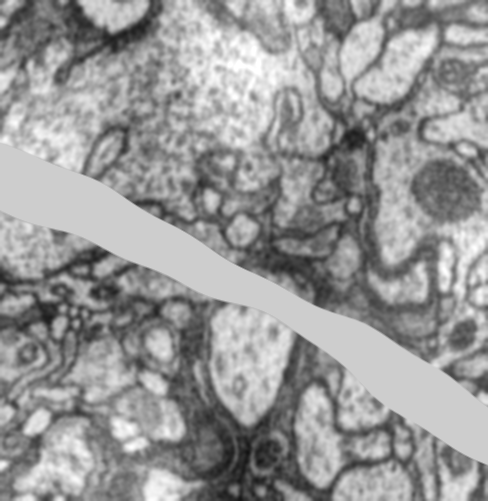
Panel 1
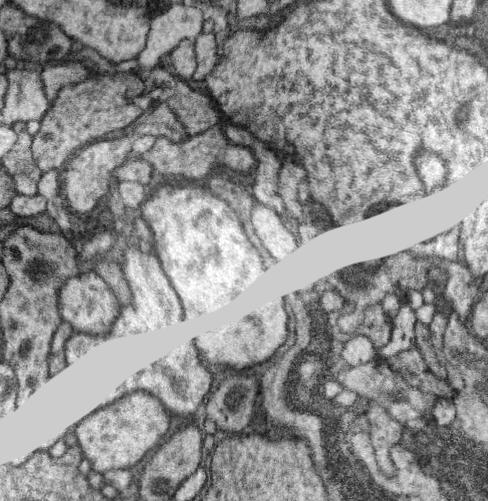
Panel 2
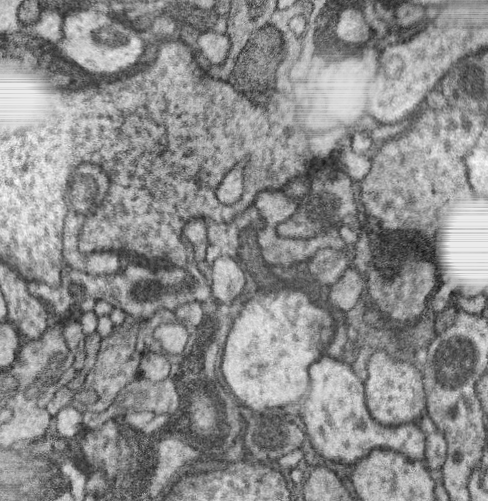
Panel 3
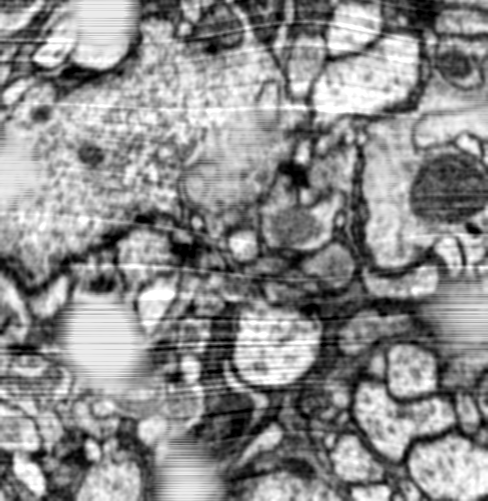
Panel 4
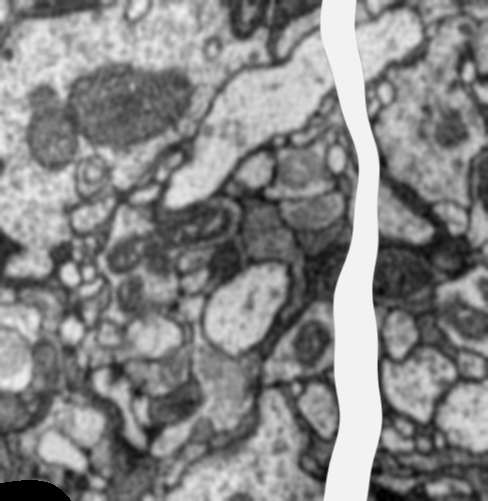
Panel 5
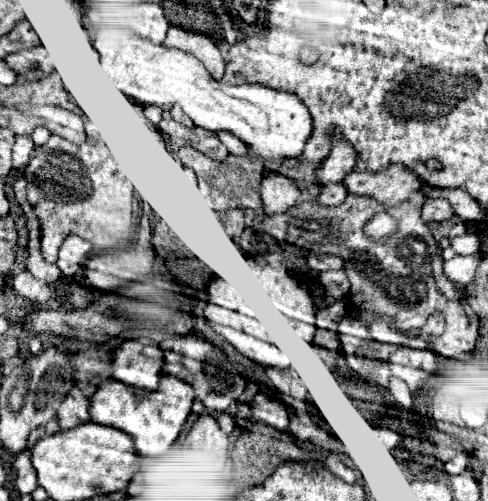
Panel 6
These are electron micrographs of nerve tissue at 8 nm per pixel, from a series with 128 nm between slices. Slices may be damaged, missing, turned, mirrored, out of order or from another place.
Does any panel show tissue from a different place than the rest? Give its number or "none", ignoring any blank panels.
none

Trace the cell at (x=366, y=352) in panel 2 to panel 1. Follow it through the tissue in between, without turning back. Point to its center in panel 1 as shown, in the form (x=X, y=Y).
(x=152, y=381)

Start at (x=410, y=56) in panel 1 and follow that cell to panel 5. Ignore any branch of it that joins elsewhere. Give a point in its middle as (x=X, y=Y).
(x=260, y=103)

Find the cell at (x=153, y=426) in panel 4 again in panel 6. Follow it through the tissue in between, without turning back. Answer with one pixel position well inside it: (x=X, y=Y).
(x=413, y=367)

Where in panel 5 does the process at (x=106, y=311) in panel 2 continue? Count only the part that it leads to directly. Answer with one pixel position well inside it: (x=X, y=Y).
(x=400, y=333)

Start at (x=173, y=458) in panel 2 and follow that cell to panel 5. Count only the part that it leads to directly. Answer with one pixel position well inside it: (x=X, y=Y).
(x=318, y=407)

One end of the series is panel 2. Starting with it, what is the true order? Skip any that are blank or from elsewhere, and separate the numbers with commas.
2, 3, 1, 4, 6, 5

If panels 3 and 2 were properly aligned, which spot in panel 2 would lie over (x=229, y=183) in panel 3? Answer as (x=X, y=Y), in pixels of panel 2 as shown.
(x=261, y=109)

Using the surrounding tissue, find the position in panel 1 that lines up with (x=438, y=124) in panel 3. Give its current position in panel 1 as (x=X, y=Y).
(x=424, y=100)

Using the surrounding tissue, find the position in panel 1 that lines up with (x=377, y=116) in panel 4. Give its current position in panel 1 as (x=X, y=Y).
(x=385, y=113)

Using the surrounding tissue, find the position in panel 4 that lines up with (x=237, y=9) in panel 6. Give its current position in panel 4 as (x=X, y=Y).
(x=267, y=24)

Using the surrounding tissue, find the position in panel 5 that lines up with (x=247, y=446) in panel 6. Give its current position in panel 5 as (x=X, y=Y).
(x=284, y=421)

